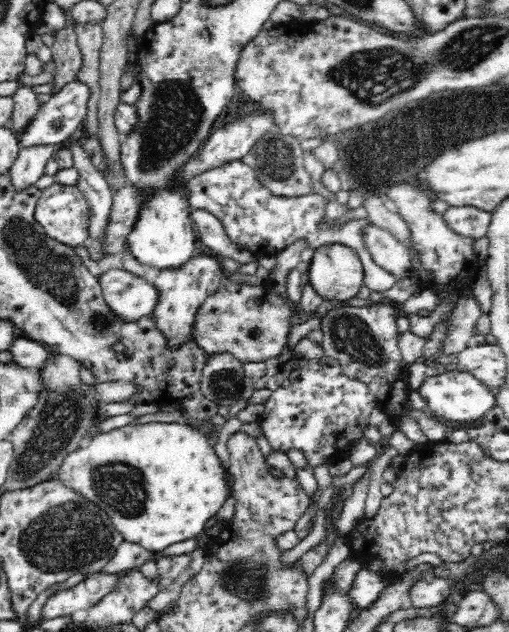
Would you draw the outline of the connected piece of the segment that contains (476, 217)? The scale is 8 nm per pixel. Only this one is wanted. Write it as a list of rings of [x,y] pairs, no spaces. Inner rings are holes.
[[[452,205],[444,212],[446,223],[472,241],[486,237],[491,222],[491,212],[473,205]]]

